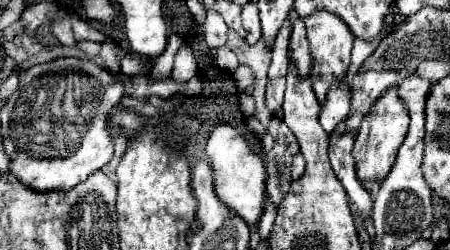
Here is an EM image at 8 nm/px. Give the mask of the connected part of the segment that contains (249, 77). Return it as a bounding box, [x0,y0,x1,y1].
[232,66,254,92]

